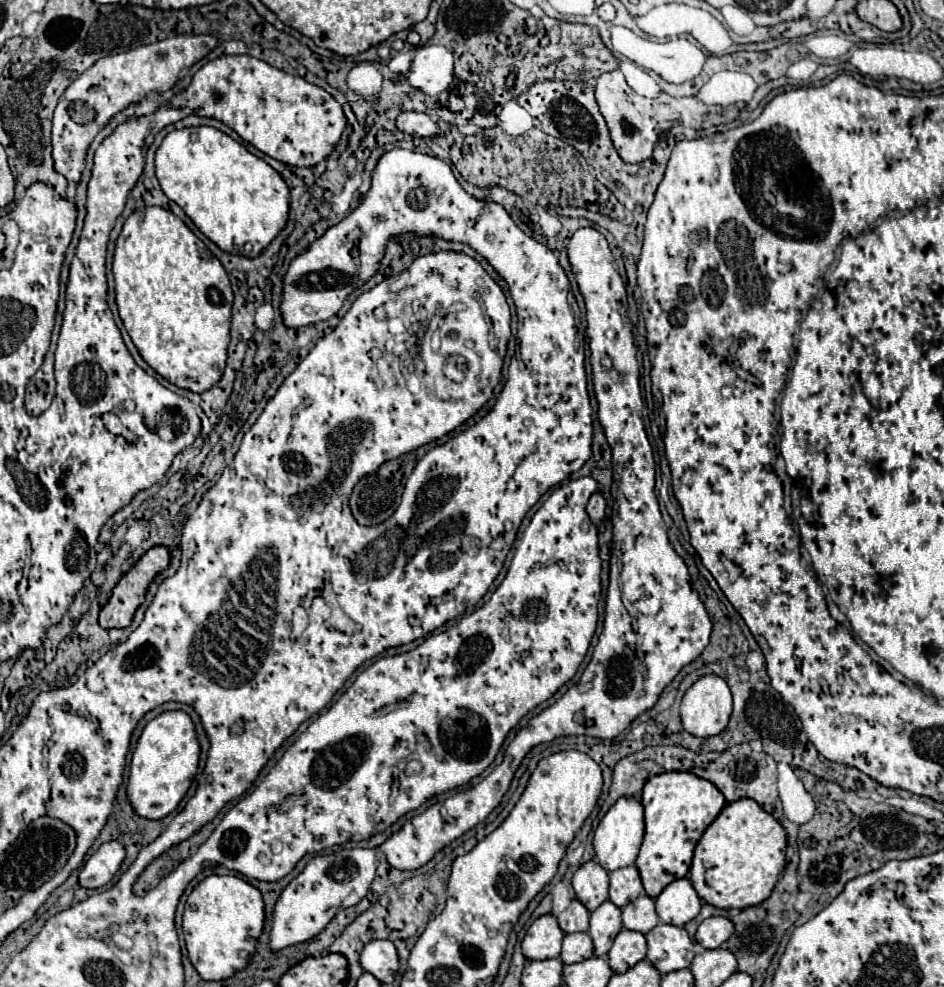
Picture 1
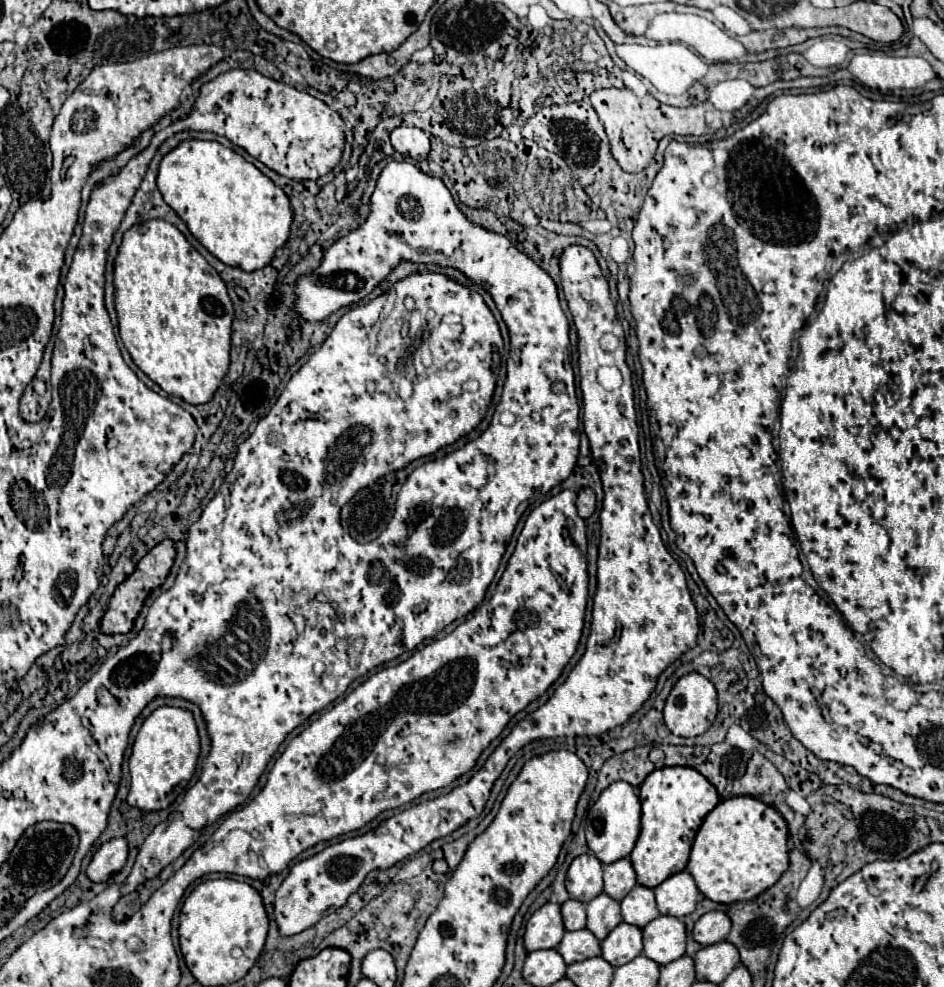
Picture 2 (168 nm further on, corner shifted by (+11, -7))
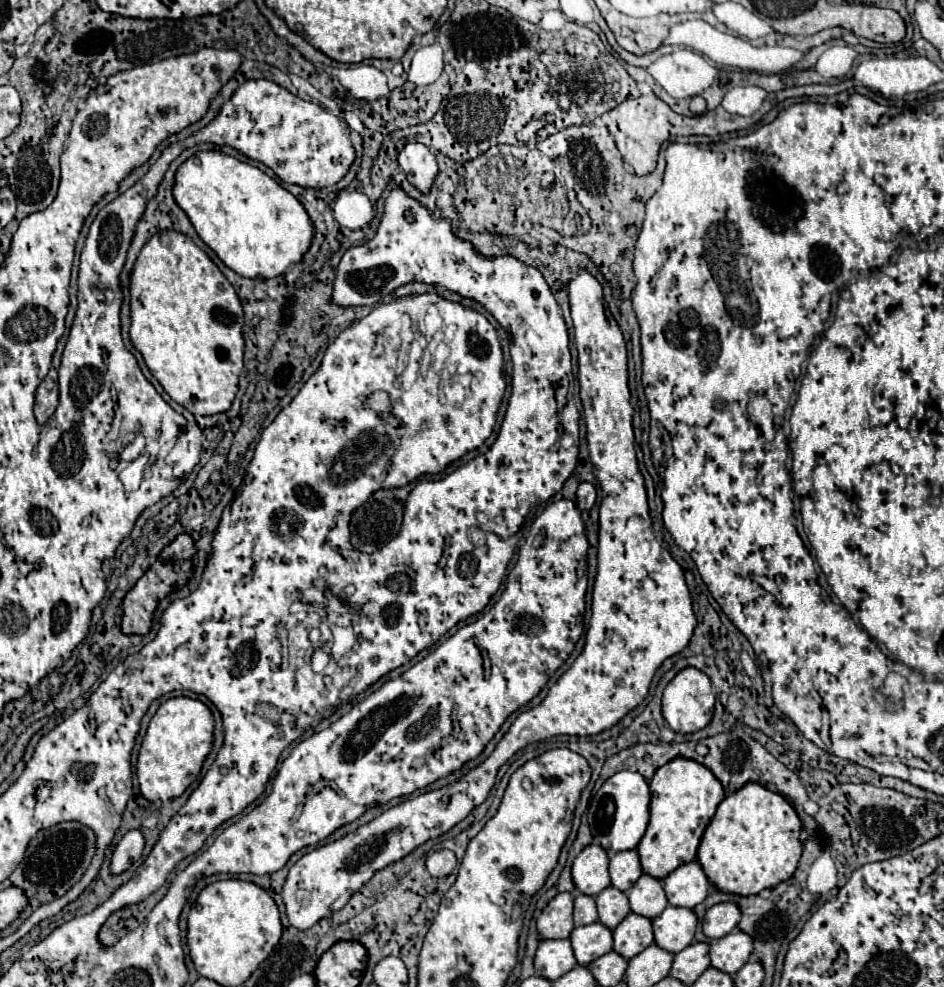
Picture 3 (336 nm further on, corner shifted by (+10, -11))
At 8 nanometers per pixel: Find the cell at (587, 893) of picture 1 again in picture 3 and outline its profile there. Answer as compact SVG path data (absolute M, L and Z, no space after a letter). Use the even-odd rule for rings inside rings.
M587 845L573 861L575 887L585 895L599 895L611 885L609 879L609 855L599 845Z

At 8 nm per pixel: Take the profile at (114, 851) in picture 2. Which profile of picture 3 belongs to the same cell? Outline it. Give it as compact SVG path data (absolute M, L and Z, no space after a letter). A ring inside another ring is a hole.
M133 829L129 831L121 841L119 845L115 847L113 851L113 859L111 859L111 873L123 873L133 861L137 861L143 853L143 847L145 847L145 837L141 831Z

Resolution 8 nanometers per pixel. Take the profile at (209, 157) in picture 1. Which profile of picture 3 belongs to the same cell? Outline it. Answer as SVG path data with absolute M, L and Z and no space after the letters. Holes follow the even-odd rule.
M201 151L187 159L177 175L173 195L199 237L239 275L271 279L303 259L313 243L315 227L295 195L261 169L219 151Z

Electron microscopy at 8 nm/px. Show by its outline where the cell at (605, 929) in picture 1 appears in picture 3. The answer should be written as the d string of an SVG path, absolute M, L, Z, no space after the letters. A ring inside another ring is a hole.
M613 885L605 887L595 899L599 907L599 921L609 929L615 929L631 913L627 893L615 889Z

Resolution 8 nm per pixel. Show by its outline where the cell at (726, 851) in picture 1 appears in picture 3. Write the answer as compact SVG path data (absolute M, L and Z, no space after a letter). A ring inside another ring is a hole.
M745 783L741 789L735 793L727 795L721 805L717 807L715 817L711 819L699 851L697 851L697 861L703 865L709 881L727 893L735 895L757 895L763 889L771 889L779 885L781 881L787 881L795 869L797 861L803 851L803 843L799 839L801 835L801 819L795 811L795 807L781 795L771 789L767 789L761 783Z

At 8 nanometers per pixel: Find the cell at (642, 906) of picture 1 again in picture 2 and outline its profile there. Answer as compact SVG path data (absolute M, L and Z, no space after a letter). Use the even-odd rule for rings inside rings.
M636 885L634 891L630 891L620 901L620 909L622 909L622 921L638 929L644 929L652 919L660 915L654 903L654 891L642 885Z

